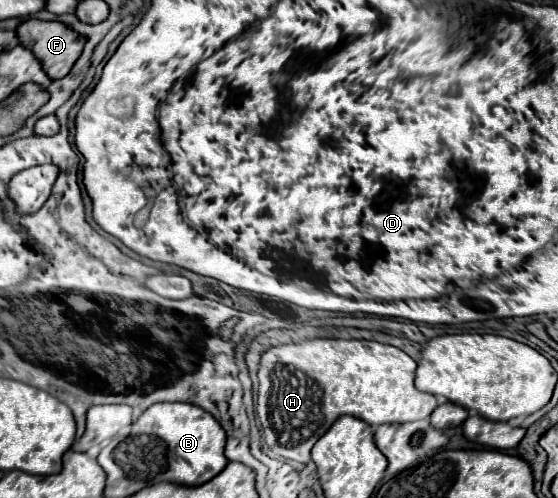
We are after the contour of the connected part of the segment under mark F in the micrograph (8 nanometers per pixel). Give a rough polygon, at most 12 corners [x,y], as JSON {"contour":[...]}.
{"contour":[[28,19],[20,43],[62,79],[86,37],[60,21]]}

